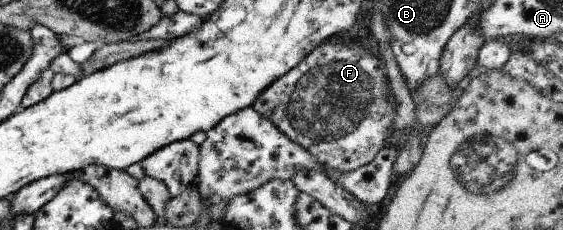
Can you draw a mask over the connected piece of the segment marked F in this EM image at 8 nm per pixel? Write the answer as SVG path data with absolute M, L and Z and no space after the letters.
M323 42L311 50L295 68L263 90L253 102L252 108L285 134L291 142L309 150L317 164L327 172L347 172L358 170L375 159L380 149L385 147L387 136L398 124L399 102L390 86L386 68L379 55L355 45L331 44Z

